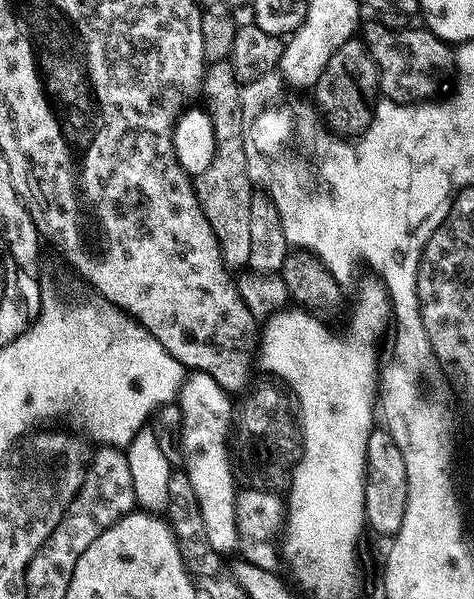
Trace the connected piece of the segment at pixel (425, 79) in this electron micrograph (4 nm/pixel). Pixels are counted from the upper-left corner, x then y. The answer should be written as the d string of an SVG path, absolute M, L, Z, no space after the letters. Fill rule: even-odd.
M381 22L363 27L360 38L366 43L370 57L378 64L384 81L384 96L397 104L416 104L437 97L438 83L451 79L456 68L456 56L451 45L432 34L425 27L407 26L400 30L388 30ZM363 31L363 32L362 32ZM435 95L435 96L434 96Z

